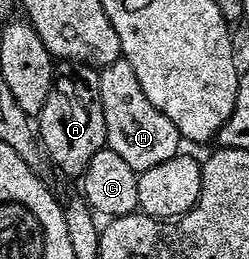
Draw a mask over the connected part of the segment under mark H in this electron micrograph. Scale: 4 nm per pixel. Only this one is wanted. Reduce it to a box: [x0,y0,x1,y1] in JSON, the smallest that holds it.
[99,58,183,172]

